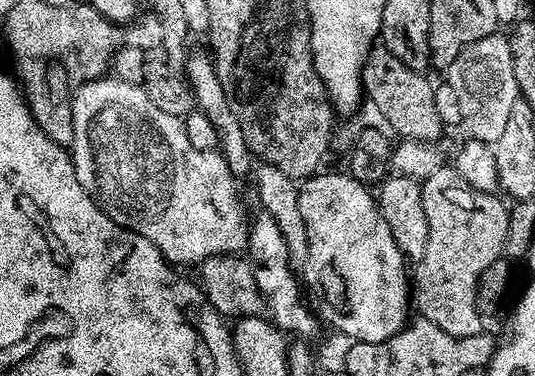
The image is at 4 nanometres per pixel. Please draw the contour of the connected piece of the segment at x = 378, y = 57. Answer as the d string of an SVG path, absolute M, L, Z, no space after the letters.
M376 44L364 62L364 93L367 101L372 101L373 108L384 117L383 125L397 139L436 144L441 141L440 133L445 133L446 127L434 105L436 86L424 77L421 71L406 68L406 64L402 64L402 60L383 44Z

